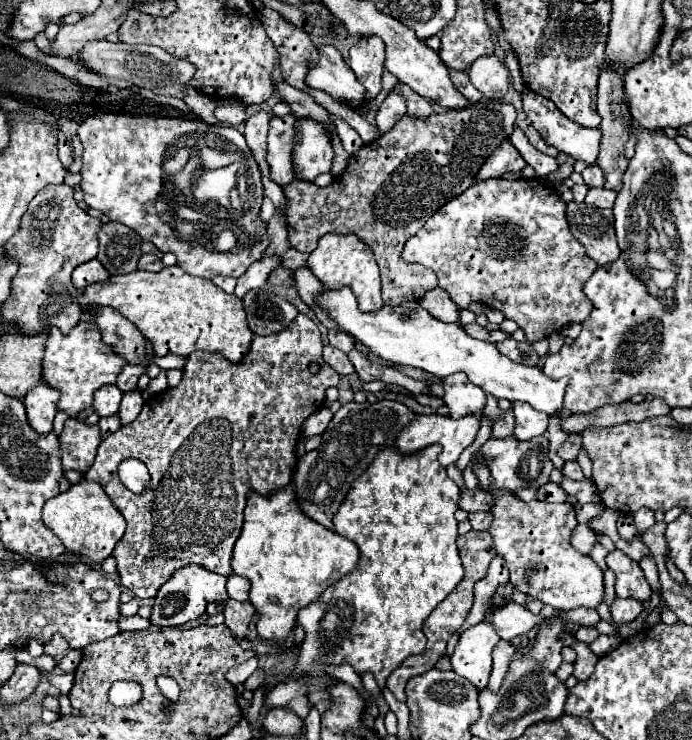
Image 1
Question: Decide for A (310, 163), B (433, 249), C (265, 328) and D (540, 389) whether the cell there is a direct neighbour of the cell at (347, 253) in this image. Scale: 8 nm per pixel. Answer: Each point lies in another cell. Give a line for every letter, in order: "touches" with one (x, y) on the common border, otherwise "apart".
A: apart
B: apart
C: apart
D: touches (355, 297)

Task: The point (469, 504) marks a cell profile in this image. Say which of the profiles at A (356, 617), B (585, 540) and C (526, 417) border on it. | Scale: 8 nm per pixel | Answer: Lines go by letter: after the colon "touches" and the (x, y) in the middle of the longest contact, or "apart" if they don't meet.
A: touches (458, 498)
B: apart
C: apart

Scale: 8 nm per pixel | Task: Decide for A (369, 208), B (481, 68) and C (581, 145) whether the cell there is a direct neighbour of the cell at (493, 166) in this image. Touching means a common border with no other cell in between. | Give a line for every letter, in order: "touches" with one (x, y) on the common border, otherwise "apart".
A: touches (488, 157)
B: apart
C: apart

